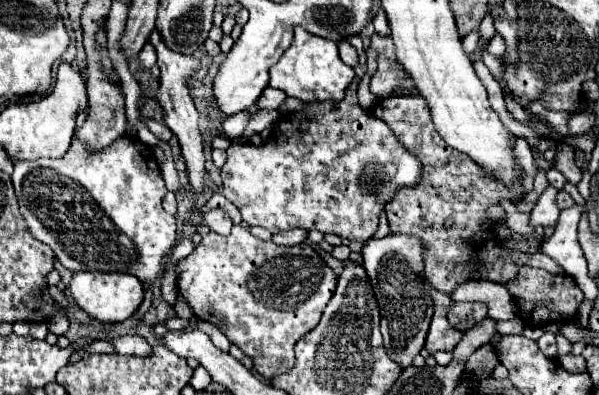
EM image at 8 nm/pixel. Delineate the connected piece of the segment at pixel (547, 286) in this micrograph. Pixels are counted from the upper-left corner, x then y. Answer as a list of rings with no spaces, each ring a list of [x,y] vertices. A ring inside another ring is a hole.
[[[523,266],[519,270],[519,276],[511,282],[507,282],[507,290],[515,300],[519,300],[519,308],[523,312],[523,318],[533,326],[543,326],[547,322],[569,322],[583,302],[583,292],[575,284],[571,276],[549,276],[545,270]]]

